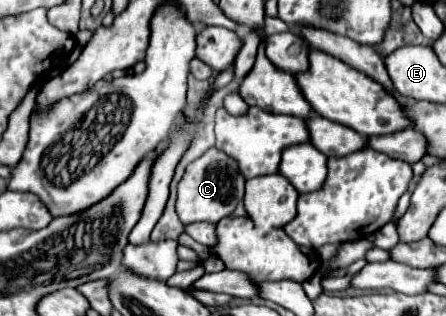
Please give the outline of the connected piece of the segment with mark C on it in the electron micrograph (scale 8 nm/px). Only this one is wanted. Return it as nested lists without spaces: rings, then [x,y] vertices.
[[[210,148],[204,156],[194,160],[178,184],[178,202],[176,212],[184,226],[194,222],[218,222],[226,216],[230,216],[236,208],[236,204],[244,198],[244,180],[238,172],[234,160],[230,160],[224,152],[218,152],[216,148]]]

